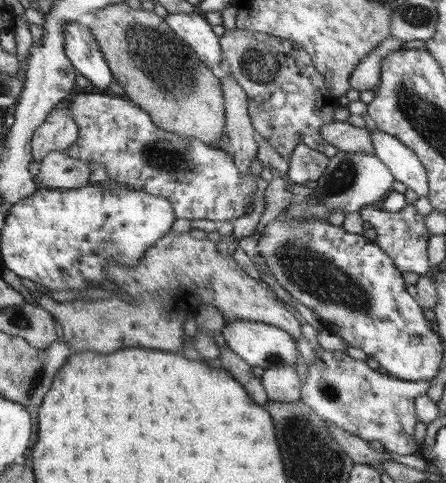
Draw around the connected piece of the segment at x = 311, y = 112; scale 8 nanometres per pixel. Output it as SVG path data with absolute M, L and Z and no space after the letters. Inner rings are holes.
M234 29L227 30L220 38L223 46L223 62L218 70L223 75L225 73L232 75L249 96L249 116L257 137L268 139L272 147L284 158L290 157L299 144L305 144L332 158L339 150L324 140L322 128L335 122L334 108L339 106L338 98L330 92L326 76L317 71L311 54L292 40L284 40L266 33Z

